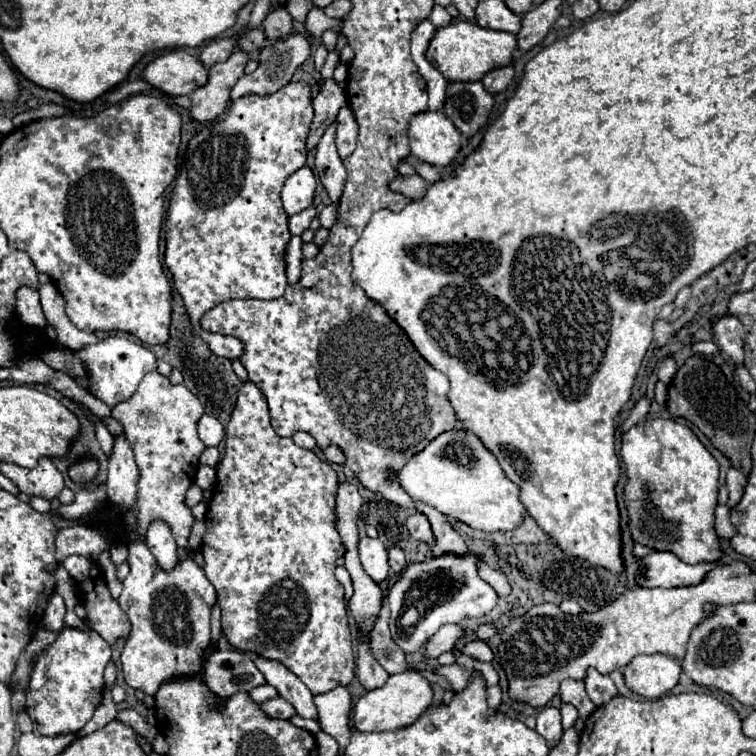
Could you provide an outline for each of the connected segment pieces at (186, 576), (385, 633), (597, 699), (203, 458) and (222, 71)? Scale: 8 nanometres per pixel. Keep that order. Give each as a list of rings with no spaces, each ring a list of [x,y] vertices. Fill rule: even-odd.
[[[116,439],[108,463],[106,493],[108,503],[120,505],[126,527],[130,575],[124,579],[124,589],[118,599],[118,605],[132,625],[124,649],[120,653],[120,665],[124,681],[130,687],[140,689],[146,695],[154,695],[166,681],[200,675],[210,645],[210,611],[216,603],[216,589],[206,579],[202,567],[198,567],[192,559],[192,551],[200,545],[204,537],[204,521],[198,521],[198,525],[192,527],[190,541],[186,547],[188,555],[180,559],[172,571],[160,569],[156,557],[146,547],[144,537],[138,533],[138,517],[132,511],[138,497],[138,477],[140,471],[132,457],[128,441]]]
[[[384,599],[384,605],[380,609],[380,617],[376,619],[376,625],[370,633],[370,647],[372,647],[372,653],[374,657],[380,661],[380,665],[390,673],[402,673],[402,671],[408,671],[408,669],[418,669],[418,671],[432,671],[432,673],[438,673],[436,667],[428,665],[426,661],[420,661],[420,663],[408,663],[402,649],[392,641],[390,637],[390,631],[388,631],[388,605],[386,605],[386,599]]]
[[[588,669],[588,677],[584,679],[584,683],[586,683],[588,697],[590,697],[592,703],[598,705],[598,707],[606,705],[612,697],[618,695],[618,689],[616,689],[614,681],[612,681],[608,675],[600,675],[600,673],[594,671],[594,669]]]
[[[206,447],[204,453],[200,455],[200,465],[216,467],[218,465],[218,449],[216,447]]]
[[[234,49],[234,53],[226,61],[216,63],[208,69],[208,83],[198,87],[190,95],[190,113],[196,121],[212,121],[224,113],[232,85],[236,85],[236,81],[244,75],[246,63],[248,53],[242,49]]]

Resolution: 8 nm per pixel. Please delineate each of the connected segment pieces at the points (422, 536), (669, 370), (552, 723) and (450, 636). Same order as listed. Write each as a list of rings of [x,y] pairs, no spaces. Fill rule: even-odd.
[[[414,513],[406,519],[406,527],[410,531],[410,535],[418,541],[424,541],[428,545],[434,543],[434,537],[432,537],[432,531],[430,531],[430,525],[428,525],[428,519],[422,515],[422,513]]]
[[[672,357],[664,359],[662,365],[660,365],[660,369],[658,369],[658,379],[660,379],[662,383],[670,383],[672,377],[674,377],[674,373],[676,373],[676,369],[678,369],[678,367],[676,367],[676,363],[674,363]]]
[[[544,707],[536,717],[536,733],[546,739],[548,747],[558,745],[562,737],[562,725],[560,725],[560,711],[556,707]]]
[[[450,623],[442,625],[426,643],[426,655],[428,657],[438,657],[442,653],[452,653],[456,651],[456,643],[466,635],[466,629],[462,625]]]

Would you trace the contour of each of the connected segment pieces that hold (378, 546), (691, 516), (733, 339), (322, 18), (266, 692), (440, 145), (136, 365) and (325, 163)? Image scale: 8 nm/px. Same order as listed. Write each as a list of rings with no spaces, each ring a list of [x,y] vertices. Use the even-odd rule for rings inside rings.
[[[362,537],[358,549],[360,549],[362,567],[366,569],[366,573],[368,573],[376,583],[386,581],[386,579],[388,579],[388,573],[390,573],[390,565],[388,565],[388,551],[386,551],[386,547],[380,543],[380,539]]]
[[[646,419],[622,437],[620,457],[628,477],[624,501],[634,543],[670,551],[688,565],[720,561],[722,549],[714,529],[718,463],[698,437],[678,421]]]
[[[724,315],[712,325],[716,345],[732,363],[744,363],[744,329],[734,315]]]
[[[312,5],[308,17],[306,17],[306,31],[314,37],[320,37],[326,29],[334,29],[334,31],[340,31],[342,27],[342,21],[338,19],[330,19],[324,15],[324,11],[316,5]]]
[[[260,685],[260,687],[250,689],[250,691],[248,691],[248,695],[250,695],[250,699],[252,699],[252,701],[256,701],[256,703],[264,703],[264,701],[268,701],[268,699],[276,697],[278,693],[276,693],[276,689],[272,689],[272,685]]]
[[[422,111],[410,119],[412,155],[432,165],[450,165],[460,149],[460,131],[442,111]]]
[[[120,335],[98,341],[96,345],[88,345],[86,349],[76,351],[76,355],[86,363],[90,393],[94,397],[98,397],[100,401],[108,403],[110,407],[120,403],[120,401],[126,401],[128,397],[132,397],[132,393],[136,391],[142,377],[148,371],[156,369],[156,357],[148,347],[132,343],[132,341],[128,341],[128,339],[120,337]]]
[[[336,121],[330,123],[330,127],[324,131],[318,147],[316,147],[316,171],[326,187],[330,199],[338,203],[340,193],[346,183],[346,169],[342,165],[342,159],[336,153]]]

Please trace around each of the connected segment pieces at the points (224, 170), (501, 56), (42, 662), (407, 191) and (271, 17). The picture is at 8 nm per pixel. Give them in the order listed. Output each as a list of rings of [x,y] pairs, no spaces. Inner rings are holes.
[[[290,81],[270,95],[244,95],[230,103],[224,119],[208,123],[188,143],[184,163],[166,213],[166,253],[164,261],[174,277],[192,331],[200,335],[214,355],[236,359],[242,345],[236,337],[208,333],[200,327],[200,317],[214,305],[230,299],[278,299],[286,289],[284,245],[288,243],[288,215],[284,213],[280,191],[284,181],[306,163],[306,137],[314,117],[312,89],[304,81]]]
[[[454,21],[446,27],[436,29],[428,49],[426,59],[434,61],[436,69],[448,81],[480,81],[488,69],[512,63],[512,51],[516,49],[516,37],[504,31],[484,29],[470,21]]]
[[[64,627],[56,641],[38,657],[26,691],[26,713],[36,721],[40,735],[56,737],[78,733],[102,701],[104,669],[110,661],[110,645],[96,631]]]
[[[398,175],[390,181],[390,189],[396,193],[404,193],[406,197],[420,197],[426,189],[426,181],[420,175]]]
[[[278,7],[278,9],[272,9],[266,15],[262,27],[264,27],[268,39],[272,39],[272,41],[284,39],[292,31],[292,17],[290,17],[290,13],[284,7]]]

